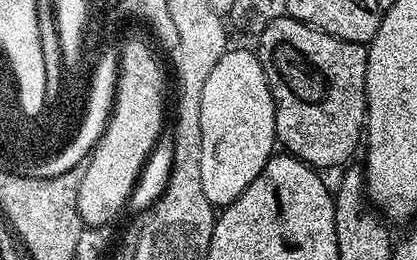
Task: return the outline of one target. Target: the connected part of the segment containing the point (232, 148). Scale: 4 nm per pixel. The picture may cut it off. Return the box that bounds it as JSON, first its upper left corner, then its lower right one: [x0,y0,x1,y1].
[199,47,276,208]

